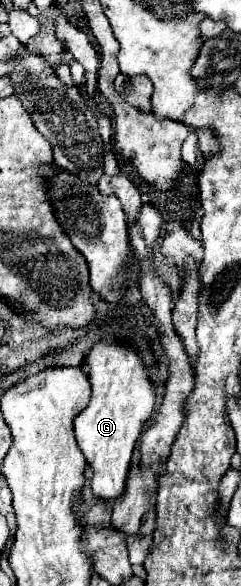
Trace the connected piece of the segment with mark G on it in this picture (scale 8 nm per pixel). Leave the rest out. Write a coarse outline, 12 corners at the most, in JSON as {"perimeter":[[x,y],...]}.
{"perimeter":[[111,337],[87,355],[75,417],[91,491],[123,495],[155,385]]}

